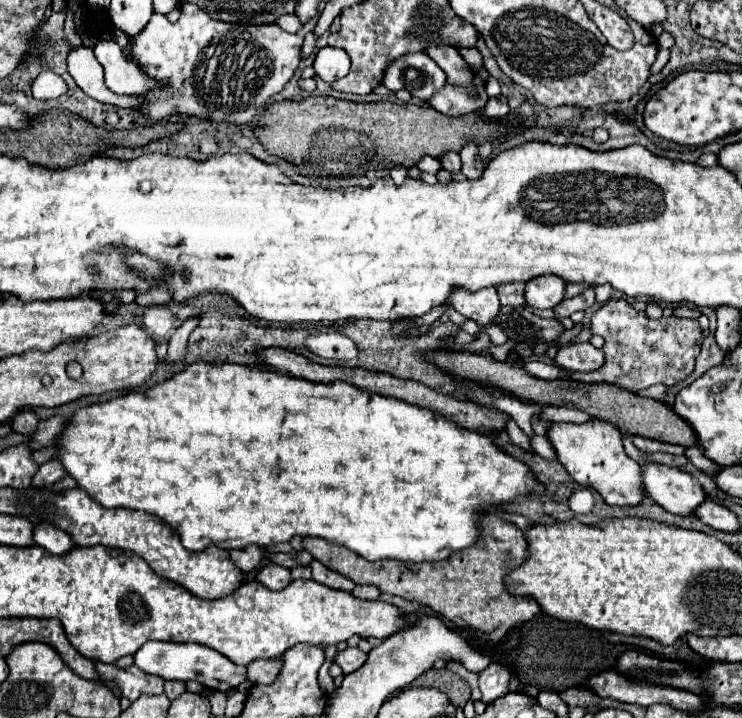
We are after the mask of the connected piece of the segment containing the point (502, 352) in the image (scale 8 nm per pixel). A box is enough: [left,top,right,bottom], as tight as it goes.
[487,339,517,361]

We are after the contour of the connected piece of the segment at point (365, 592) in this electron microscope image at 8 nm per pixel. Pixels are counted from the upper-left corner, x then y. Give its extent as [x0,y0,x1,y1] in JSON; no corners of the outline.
[351,585,379,599]

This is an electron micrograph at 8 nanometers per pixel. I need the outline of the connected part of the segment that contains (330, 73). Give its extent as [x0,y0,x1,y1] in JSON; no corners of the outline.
[313,47,349,83]

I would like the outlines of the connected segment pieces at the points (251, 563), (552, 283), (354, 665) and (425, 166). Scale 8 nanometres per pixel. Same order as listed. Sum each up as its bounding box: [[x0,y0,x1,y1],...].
[[229,547,263,573],[525,275,565,309],[335,647,367,675],[417,155,441,173]]

